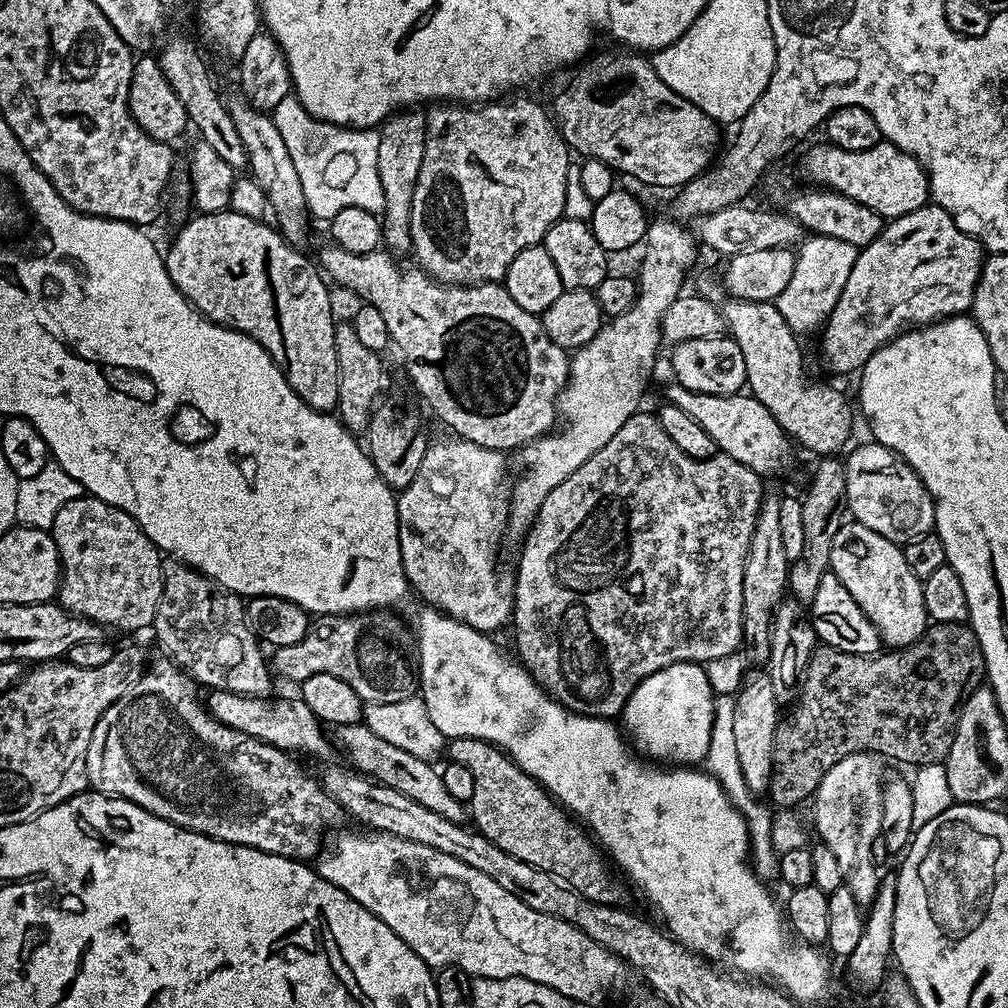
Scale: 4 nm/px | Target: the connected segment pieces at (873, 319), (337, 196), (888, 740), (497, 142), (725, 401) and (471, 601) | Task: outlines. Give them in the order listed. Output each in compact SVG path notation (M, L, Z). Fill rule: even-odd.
M929 202L910 214L888 220L878 238L859 249L846 286L842 287L841 297L823 325L820 352L824 355L825 366L840 376L847 372L859 373L876 349L887 344L893 336L946 316L965 315L972 307L974 290L985 259L984 245L976 237L958 230L954 218L950 218L942 206Z
M294 94L282 98L271 113L278 134L290 150L290 159L298 170L302 190L306 194L309 213L324 222L331 222L338 210L346 206L358 206L358 210L370 210L377 214L384 211L384 194L378 174L379 131L363 128L342 128L327 124L310 115Z
M933 623L912 644L895 650L881 650L875 656L843 652L827 646L813 647L802 672L798 695L790 708L792 713L789 716L787 713L776 726L772 777L767 791L767 795L772 796L771 803L780 810L795 809L796 804L802 803L807 796L808 799L815 797L816 787L825 772L852 752L889 756L900 764L911 766L943 762L954 742L966 698L970 698L985 680L982 646L967 623Z
M512 100L507 102L484 102L479 106L436 106L433 112L427 113L428 129L426 130L426 154L422 158L422 170L418 170L418 182L414 186L412 203L412 252L415 263L423 268L434 280L441 284L494 284L503 281L510 262L522 250L540 244L544 236L564 215L566 206L567 168L570 163L570 149L560 129L556 127L553 117L540 104L532 100Z
M675 382L669 383L667 403L678 406L714 438L717 449L723 455L742 462L750 470L754 470L762 478L769 478L775 472L788 468L792 464L793 441L787 432L780 429L779 422L750 394L737 394L735 396L715 396L692 392L689 388Z
M451 438L452 440L440 440L429 443L426 454L422 458L422 466L418 466L418 474L414 474L414 482L406 486L396 497L396 509L398 510L398 534L400 535L400 549L402 550L402 566L408 579L411 591L416 592L424 599L425 605L437 608L444 615L462 622L479 632L496 634L503 624L507 625L512 619L513 593L504 589L500 581L500 572L496 569L496 555L500 552L500 539L505 539L506 525L508 522L508 501L510 499L510 488L504 479L508 476L508 464L505 453L495 452L486 446L478 446L469 440Z

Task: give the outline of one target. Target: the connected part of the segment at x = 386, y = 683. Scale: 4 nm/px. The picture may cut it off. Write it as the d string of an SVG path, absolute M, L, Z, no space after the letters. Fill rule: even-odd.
M373 610L313 619L302 642L282 646L271 653L271 671L293 682L314 678L314 674L334 674L334 678L342 678L346 686L351 686L365 705L396 703L415 697L418 668L410 651L410 632L396 615L392 610Z

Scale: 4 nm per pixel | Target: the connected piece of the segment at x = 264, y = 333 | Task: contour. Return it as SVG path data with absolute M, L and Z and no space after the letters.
M231 210L222 212L202 212L193 215L193 220L188 220L180 228L180 233L172 240L168 252L164 256L164 265L170 274L170 282L178 286L178 290L197 312L201 312L207 320L212 320L216 324L221 324L224 328L232 328L235 332L241 332L247 336L252 336L261 346L274 358L274 362L284 372L284 377L288 380L288 385L295 390L299 396L308 403L315 412L331 413L336 408L338 402L338 354L334 346L334 334L336 333L337 321L332 320L332 300L328 297L328 288L324 285L325 277L321 269L315 263L312 264L300 253L299 247L293 246L280 235L279 231L271 223L264 224L263 219L247 217L246 214L236 213Z

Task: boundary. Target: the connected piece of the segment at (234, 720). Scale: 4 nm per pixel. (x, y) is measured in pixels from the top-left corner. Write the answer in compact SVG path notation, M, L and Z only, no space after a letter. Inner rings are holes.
M213 691L212 697L206 700L206 707L215 720L238 730L242 734L250 734L262 742L272 744L289 754L300 754L304 751L308 756L317 756L320 760L328 760L334 753L334 744L326 733L325 725L312 713L310 706L299 698L293 700L264 699L262 697L242 696L238 693Z

